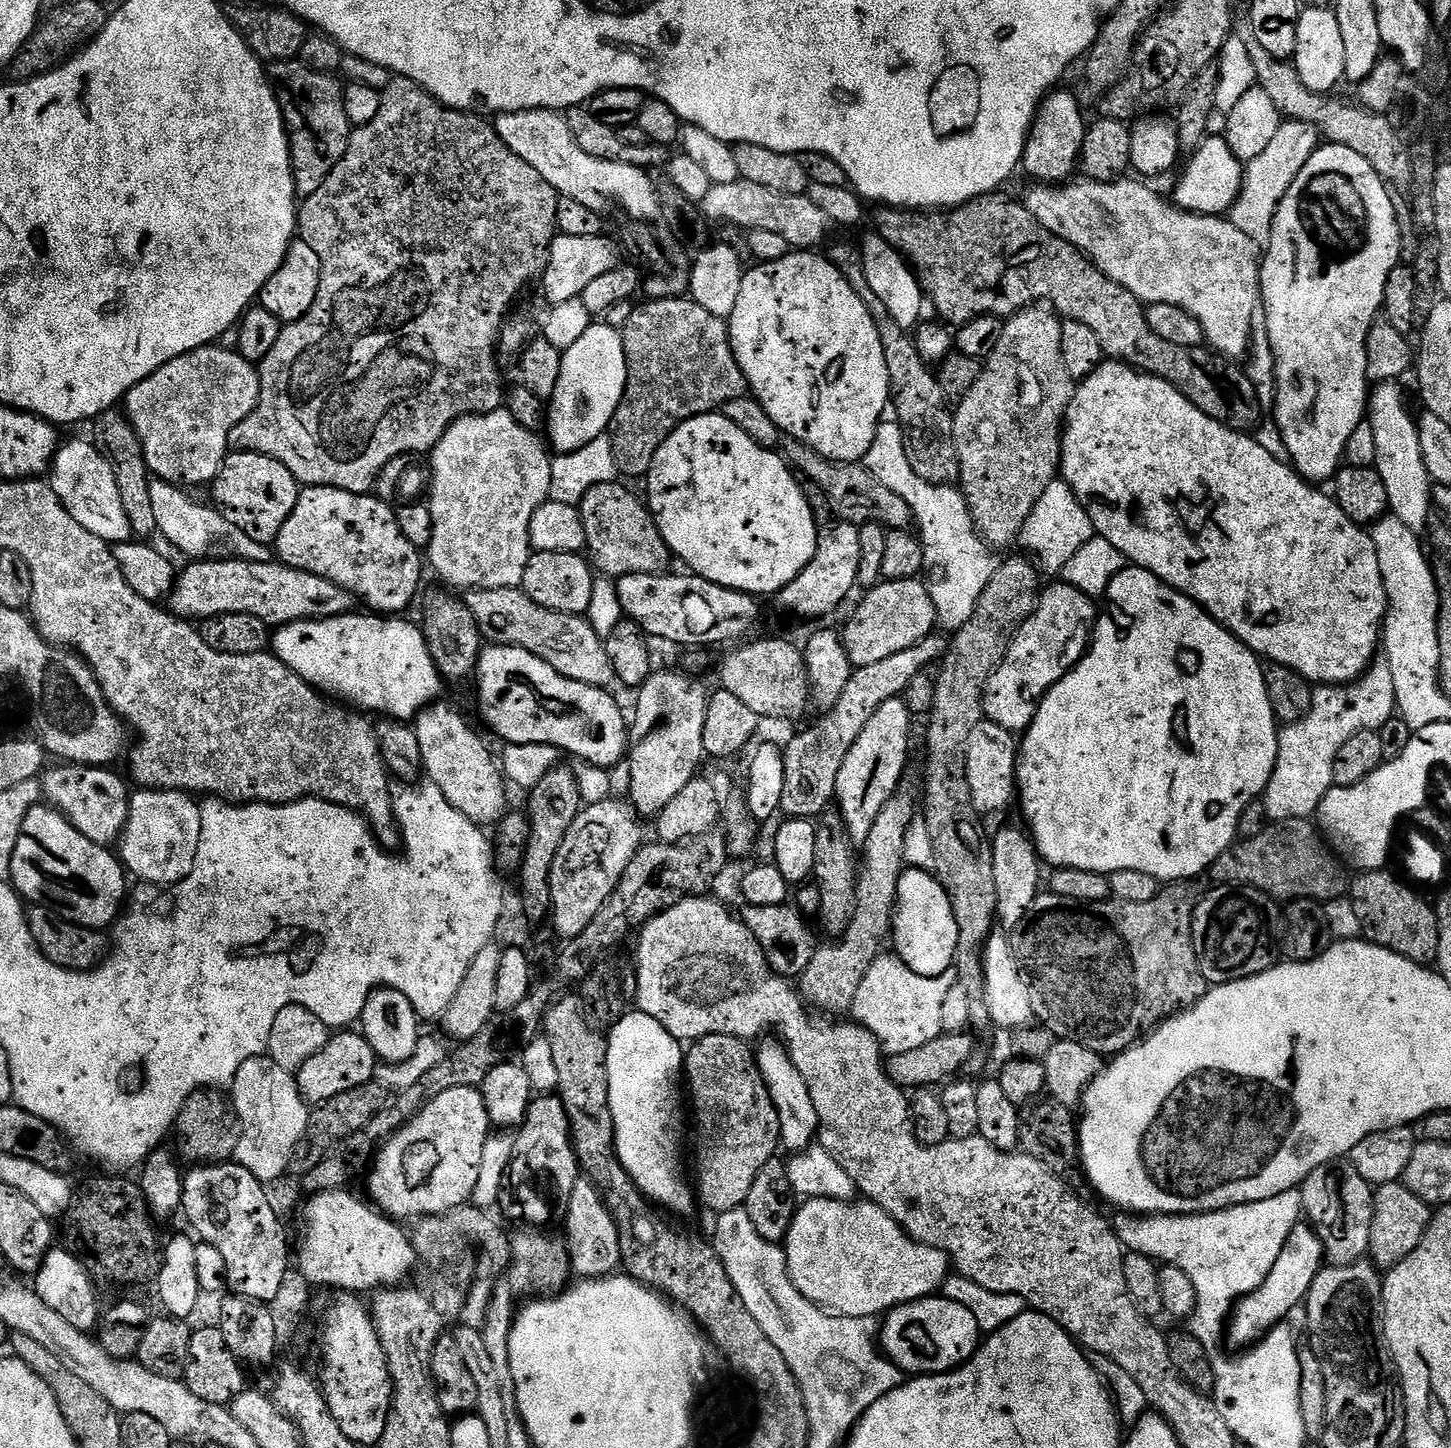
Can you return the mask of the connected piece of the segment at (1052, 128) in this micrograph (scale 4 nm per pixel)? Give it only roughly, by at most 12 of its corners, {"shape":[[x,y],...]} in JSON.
{"shape":[[1075,91],[1044,97],[1022,168],[1059,186],[1078,172],[1086,119]]}

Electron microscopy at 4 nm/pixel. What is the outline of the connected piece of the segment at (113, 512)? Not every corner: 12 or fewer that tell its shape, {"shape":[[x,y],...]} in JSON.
{"shape":[[68,440],[50,483],[78,526],[115,546],[133,539],[111,462]]}

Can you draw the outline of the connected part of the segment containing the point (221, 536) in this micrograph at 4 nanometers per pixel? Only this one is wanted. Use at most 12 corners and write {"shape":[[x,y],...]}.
{"shape":[[156,478],[150,499],[157,533],[184,558],[224,540],[233,557],[266,562],[273,549]]}

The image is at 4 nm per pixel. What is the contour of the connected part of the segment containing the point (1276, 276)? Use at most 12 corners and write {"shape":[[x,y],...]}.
{"shape":[[1321,143],[1260,260],[1274,428],[1331,481],[1402,260],[1389,185]]}

